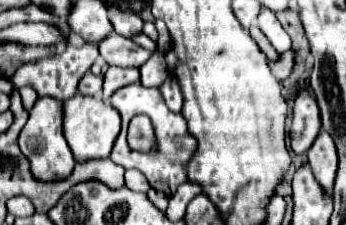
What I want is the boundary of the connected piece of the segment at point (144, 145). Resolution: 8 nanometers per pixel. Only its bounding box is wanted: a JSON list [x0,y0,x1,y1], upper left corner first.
[128,116,156,154]

